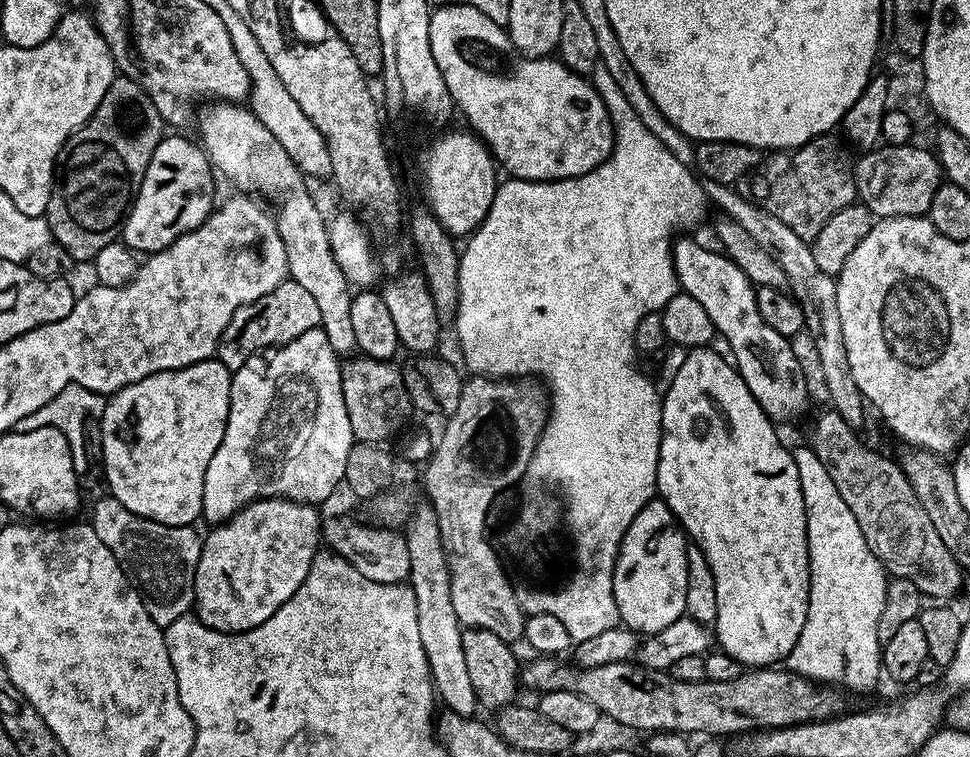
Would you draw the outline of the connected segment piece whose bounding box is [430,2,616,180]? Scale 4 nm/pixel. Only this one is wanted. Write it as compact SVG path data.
M463 2L448 4L445 8L438 10L435 9L430 18L430 50L434 50L434 62L438 62L438 70L442 70L442 78L446 78L446 90L450 90L453 105L458 109L459 115L461 112L468 119L467 127L487 144L493 160L503 171L504 168L508 171L507 175L509 177L517 180L565 180L566 178L574 178L575 176L586 174L608 160L616 141L616 135L612 129L610 114L606 110L606 106L591 79L585 78L581 73L570 71L561 60L553 58L551 55L544 57L521 55L517 52L514 42L508 36L508 29L491 21L490 18L482 14L481 10Z

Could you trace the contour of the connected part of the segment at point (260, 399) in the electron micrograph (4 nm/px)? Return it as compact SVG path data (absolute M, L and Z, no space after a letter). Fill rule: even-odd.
M311 328L306 330L306 334L294 338L294 342L277 347L269 356L272 356L269 360L263 360L265 358L263 355L254 355L237 372L232 373L230 410L228 411L226 430L222 434L222 442L218 446L218 450L214 450L214 458L210 458L210 466L206 466L206 482L202 486L202 506L204 507L202 516L205 521L209 520L209 525L223 524L235 512L242 510L248 504L270 496L282 496L286 500L296 500L299 504L320 506L323 500L331 498L332 491L336 487L341 487L346 474L346 458L349 457L354 437L350 418L346 414L346 398L342 394L342 378L340 377L342 360L330 346L330 338L326 338L323 328Z

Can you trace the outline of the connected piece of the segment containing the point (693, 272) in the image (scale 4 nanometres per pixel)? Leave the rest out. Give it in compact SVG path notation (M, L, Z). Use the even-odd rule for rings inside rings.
M677 239L673 243L672 261L677 285L690 294L690 298L698 298L698 302L702 302L717 333L728 343L727 351L740 371L740 377L746 386L750 386L750 394L754 394L764 413L776 422L792 420L808 408L808 380L792 349L793 341L766 326L758 310L752 281L723 251L713 248L703 248L696 240Z

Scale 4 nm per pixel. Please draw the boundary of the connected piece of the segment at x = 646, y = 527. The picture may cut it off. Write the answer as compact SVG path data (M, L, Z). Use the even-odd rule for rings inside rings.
M659 498L630 522L630 530L620 543L620 556L614 566L614 602L618 602L620 624L637 634L665 630L685 615L689 541L670 506Z

